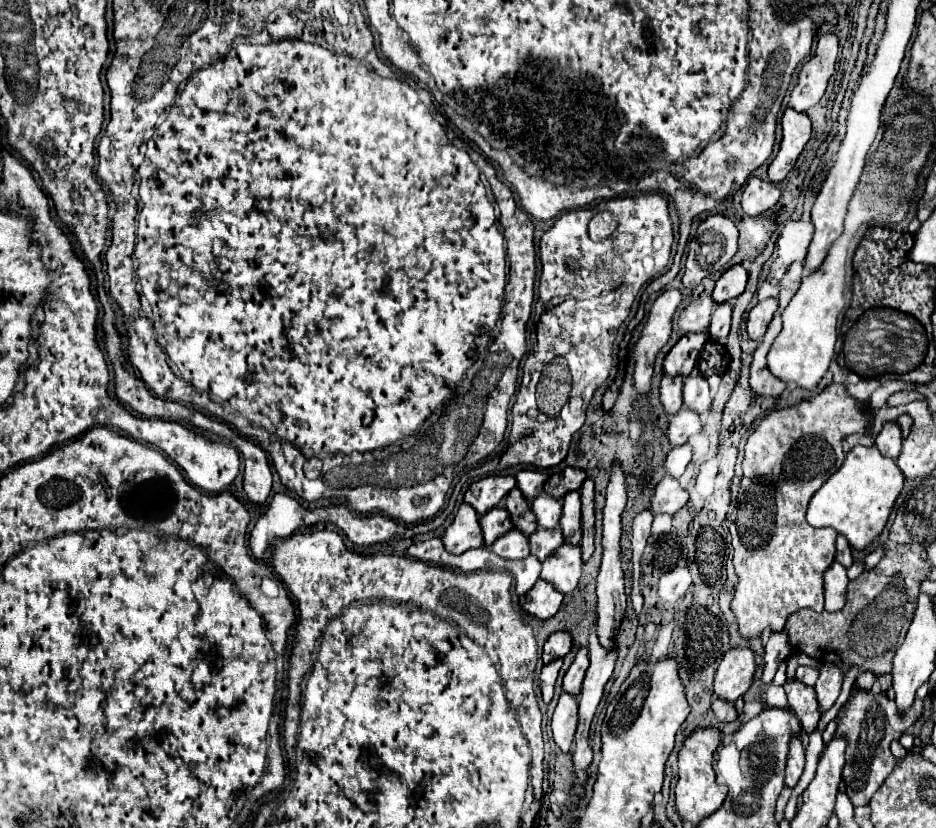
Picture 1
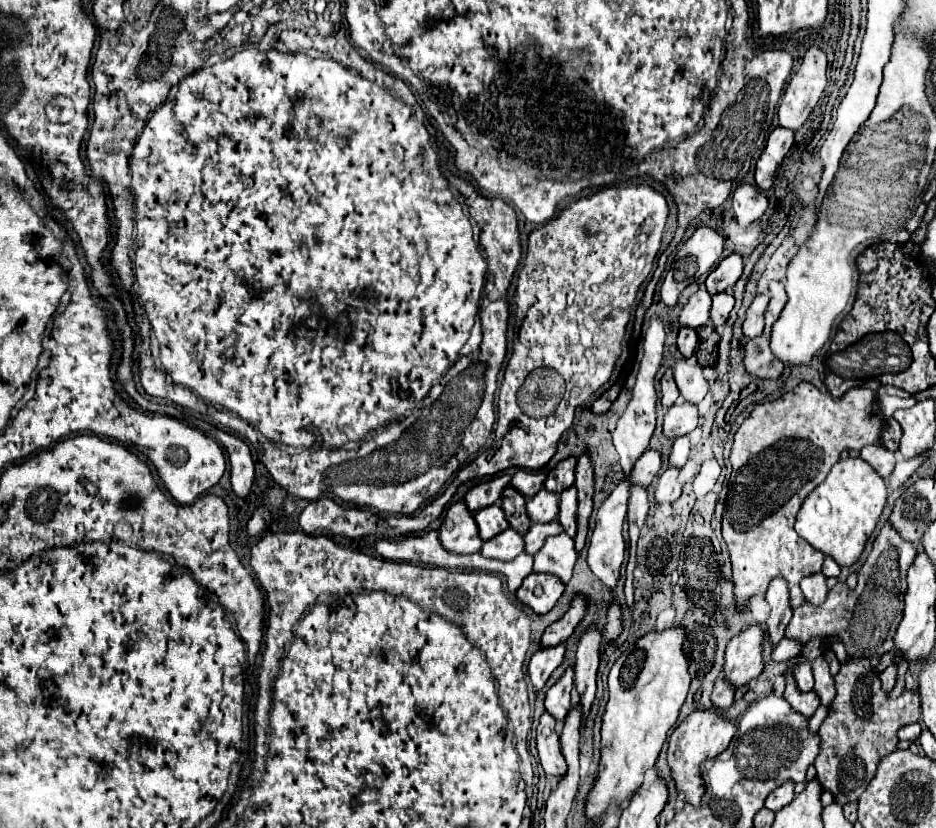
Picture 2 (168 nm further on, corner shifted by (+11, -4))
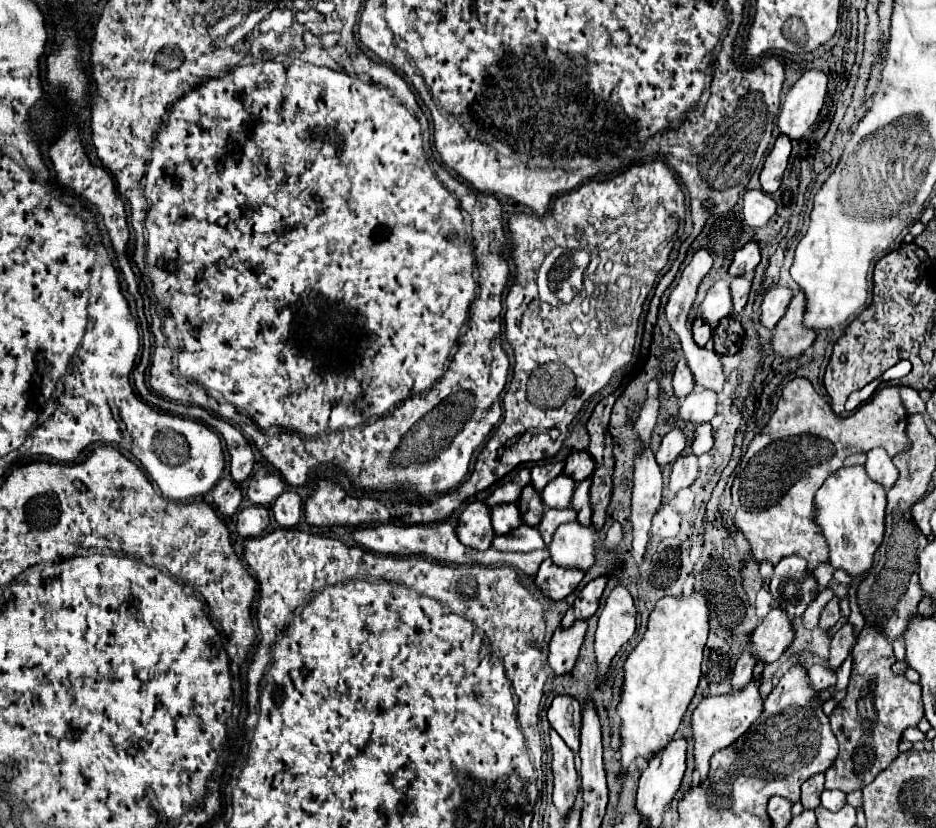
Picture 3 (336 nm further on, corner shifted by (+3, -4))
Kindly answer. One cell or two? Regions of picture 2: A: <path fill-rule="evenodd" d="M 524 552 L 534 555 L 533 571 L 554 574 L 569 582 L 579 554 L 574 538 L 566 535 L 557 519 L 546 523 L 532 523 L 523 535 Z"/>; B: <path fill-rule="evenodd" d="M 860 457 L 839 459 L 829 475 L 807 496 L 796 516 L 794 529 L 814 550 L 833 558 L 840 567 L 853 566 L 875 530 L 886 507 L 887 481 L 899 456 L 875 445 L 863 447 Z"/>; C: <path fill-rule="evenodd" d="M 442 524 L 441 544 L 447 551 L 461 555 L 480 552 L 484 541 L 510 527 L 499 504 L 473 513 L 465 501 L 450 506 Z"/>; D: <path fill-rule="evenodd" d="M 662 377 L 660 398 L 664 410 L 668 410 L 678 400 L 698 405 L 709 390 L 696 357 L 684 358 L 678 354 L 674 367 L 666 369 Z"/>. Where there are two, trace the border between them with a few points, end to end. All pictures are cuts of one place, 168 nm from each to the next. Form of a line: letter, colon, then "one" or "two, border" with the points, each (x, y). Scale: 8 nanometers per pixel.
A: two, border (563, 532), (560, 531), (550, 535), (533, 554)
B: two, border (859, 457), (873, 470), (886, 482)
C: two, border (474, 513), (473, 516), (478, 535), (484, 540)
D: two, border (672, 369), (673, 379), (680, 399)

